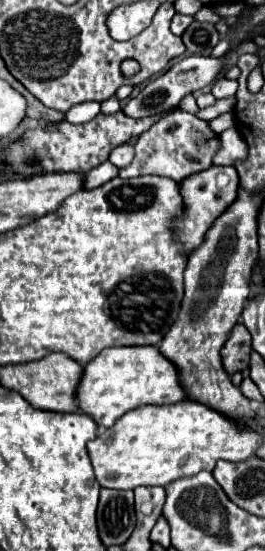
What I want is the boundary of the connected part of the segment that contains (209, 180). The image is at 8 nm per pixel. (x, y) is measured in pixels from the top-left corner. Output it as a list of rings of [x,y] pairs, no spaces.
[[[213,165],[207,171],[201,171],[201,173],[191,175],[189,179],[183,179],[181,193],[183,193],[183,205],[187,211],[177,223],[177,235],[183,241],[187,251],[193,251],[195,247],[199,247],[199,243],[203,241],[203,235],[211,227],[211,223],[223,213],[223,209],[229,207],[231,201],[235,201],[237,187],[239,187],[239,177],[233,167]]]

